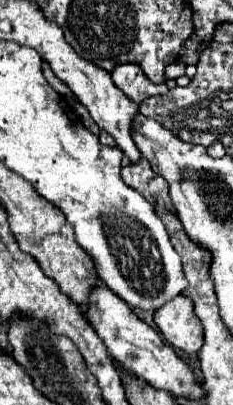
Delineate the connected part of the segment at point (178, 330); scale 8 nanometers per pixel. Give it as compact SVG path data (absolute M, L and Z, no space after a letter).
M178 295L154 313L154 323L162 331L164 339L182 349L184 353L198 353L204 341L204 329L198 315L194 313L194 303L186 295Z

